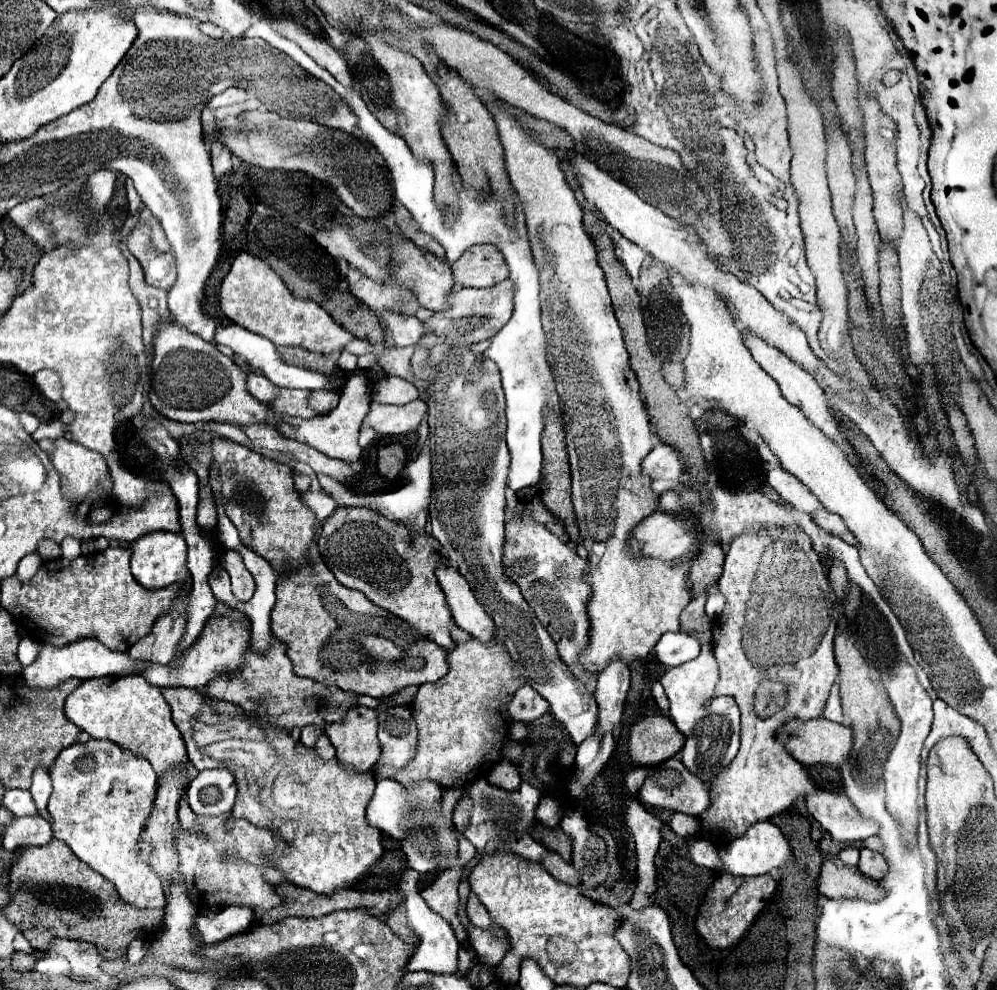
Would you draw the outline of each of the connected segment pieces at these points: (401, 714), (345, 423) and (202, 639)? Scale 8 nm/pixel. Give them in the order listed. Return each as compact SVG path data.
M406 705L388 707L378 715L380 729L378 739L382 747L382 765L390 767L404 767L408 761L412 761L416 753L416 741L418 741L418 729L416 721Z
M356 369L356 371L352 371L348 383L342 389L338 407L334 407L330 413L320 415L316 419L280 417L280 421L276 421L276 427L284 437L292 437L292 439L302 441L306 445L312 445L314 449L318 449L320 453L326 453L328 457L356 463L362 457L362 449L358 445L358 431L360 431L360 425L370 409L370 393L372 393L372 389L370 389L368 377L364 375L362 369Z
M210 617L204 631L196 639L196 643L184 653L184 657L176 657L168 665L146 665L140 675L158 687L192 687L200 691L212 677L222 673L234 673L234 669L242 667L242 657L250 641L248 635L250 633L248 629L244 629L244 625L238 625L228 617Z

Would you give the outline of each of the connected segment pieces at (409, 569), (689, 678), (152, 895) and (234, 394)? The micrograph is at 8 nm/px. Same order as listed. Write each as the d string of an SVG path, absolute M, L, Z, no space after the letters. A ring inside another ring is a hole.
M340 507L324 519L318 549L328 569L342 585L362 591L374 605L402 617L410 627L418 629L440 647L448 651L454 649L450 629L456 623L434 575L442 553L440 543L432 535L416 531L414 527L410 531L404 523L390 521L366 507Z
M702 647L694 661L672 667L662 675L662 685L670 701L670 717L686 737L682 763L702 781L710 783L738 753L740 747L740 709L734 697L716 695L718 667L712 647Z
M90 739L86 743L76 743L72 747L66 747L52 765L50 777L54 791L48 801L47 810L54 819L52 821L54 837L58 841L64 841L76 853L78 859L82 859L94 871L112 881L126 903L140 909L144 907L164 909L166 907L164 885L170 883L170 879L158 877L148 865L148 861L144 861L138 855L138 839L154 811L154 799L156 799L158 775L154 773L150 761L134 755L132 751L120 749L120 745L108 739Z
M168 321L164 329L156 333L154 361L152 361L152 387L150 403L164 417L196 423L196 421L224 421L224 423L266 423L272 419L272 411L266 403L254 399L246 389L246 373L226 355L222 355L212 343L188 333L184 327Z

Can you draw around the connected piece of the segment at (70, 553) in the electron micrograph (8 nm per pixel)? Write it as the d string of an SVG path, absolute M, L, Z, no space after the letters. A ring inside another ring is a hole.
M66 537L62 541L62 551L64 551L64 557L70 559L70 561L76 559L76 557L80 557L80 541L74 539L74 537Z

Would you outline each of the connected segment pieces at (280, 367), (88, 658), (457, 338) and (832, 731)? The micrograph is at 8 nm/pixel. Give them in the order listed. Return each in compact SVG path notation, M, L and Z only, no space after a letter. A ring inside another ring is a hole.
M230 323L230 325L222 325L216 329L216 335L214 335L214 341L220 343L220 345L226 345L230 347L236 355L240 355L248 365L252 365L254 369L260 369L274 385L278 387L288 387L288 389L332 389L332 379L320 371L312 371L312 369L304 369L304 367L298 367L298 365L292 365L292 363L286 363L280 355L278 355L278 349L272 341L260 337L260 335L254 335L252 331L236 325L236 323Z
M80 639L66 647L54 647L50 643L44 643L36 661L28 667L24 667L24 679L28 687L56 687L66 679L94 679L94 677L106 677L106 675L118 675L126 669L134 669L132 659L126 653L118 653L108 649L106 645L100 645L96 639Z
M510 279L500 281L494 287L486 289L456 289L452 293L452 307L448 311L434 313L424 325L432 329L432 333L442 335L450 345L470 345L484 339L494 337L512 317L514 309L514 283Z
M810 719L810 721L790 721L784 731L780 733L780 739L788 747L788 751L794 755L796 761L802 765L830 765L840 767L848 763L850 751L852 751L852 729L828 719Z

